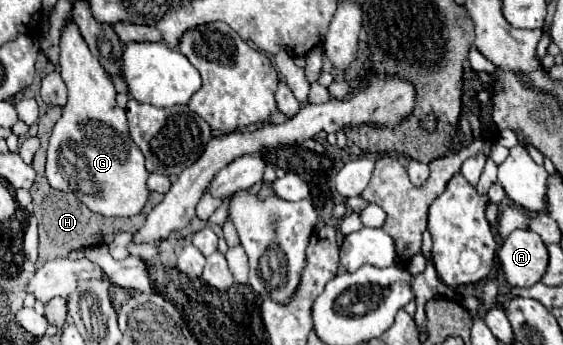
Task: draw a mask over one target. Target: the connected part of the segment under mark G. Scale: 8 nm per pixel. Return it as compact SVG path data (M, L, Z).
M69 17L61 31L61 77L69 89L69 101L61 119L55 123L45 175L49 185L77 195L91 211L105 217L137 215L147 203L147 169L139 147L135 147L125 111L115 103L115 85L103 71L97 57L91 55L79 27Z

